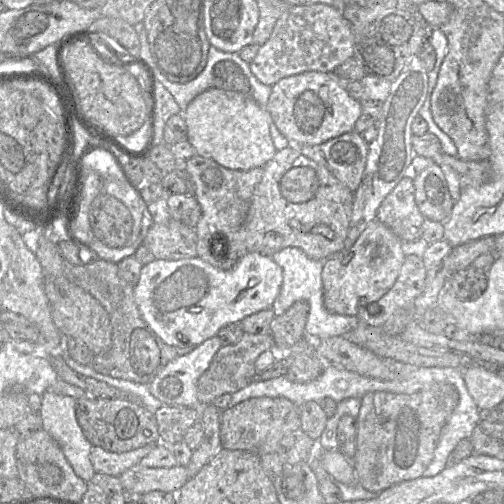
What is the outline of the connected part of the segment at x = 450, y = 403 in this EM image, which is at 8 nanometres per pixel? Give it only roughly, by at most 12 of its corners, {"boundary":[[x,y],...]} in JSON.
{"boundary":[[453,386],[360,400],[358,484],[422,477],[457,406]]}

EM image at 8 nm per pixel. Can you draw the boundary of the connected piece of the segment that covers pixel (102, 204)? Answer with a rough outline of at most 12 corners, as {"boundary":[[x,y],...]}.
{"boundary":[[97,196],[94,235],[110,248],[132,244],[133,217],[117,198]]}

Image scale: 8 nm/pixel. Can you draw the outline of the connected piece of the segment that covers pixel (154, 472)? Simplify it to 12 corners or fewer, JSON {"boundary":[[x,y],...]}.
{"boundary":[[140,464],[119,476],[125,492],[177,494],[185,466]]}

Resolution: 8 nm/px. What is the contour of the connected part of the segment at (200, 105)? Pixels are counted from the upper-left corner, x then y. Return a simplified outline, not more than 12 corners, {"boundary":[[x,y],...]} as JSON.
{"boundary":[[210,88],[182,114],[196,154],[226,169],[277,151],[250,94]]}

